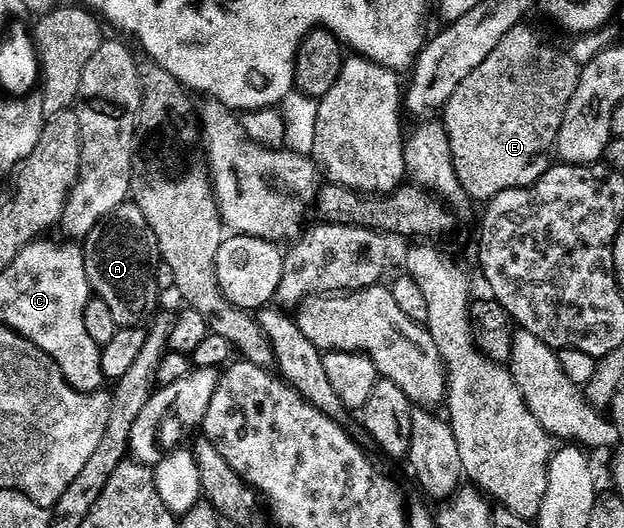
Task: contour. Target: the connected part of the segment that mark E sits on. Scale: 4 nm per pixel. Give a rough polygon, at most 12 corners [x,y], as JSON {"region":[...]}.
{"region":[[522,23],[441,113],[472,202],[537,184],[580,62]]}

